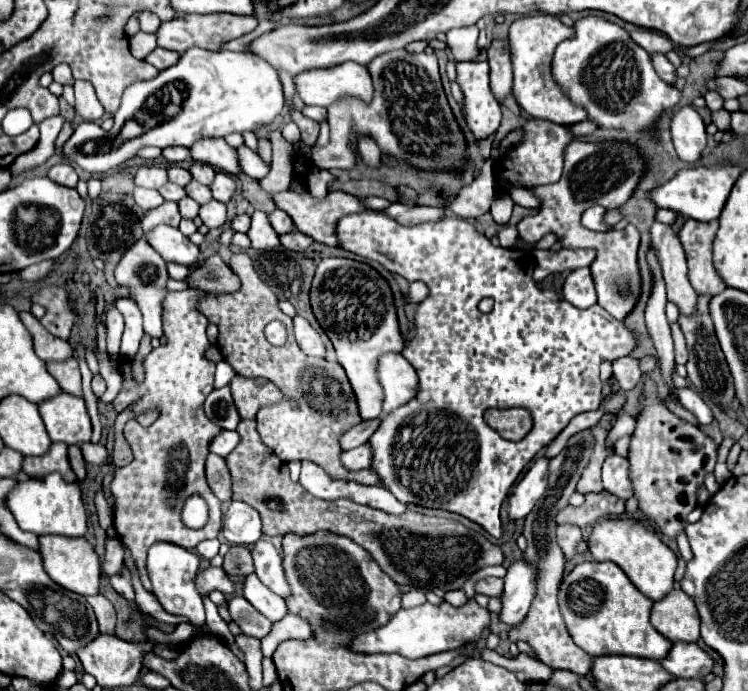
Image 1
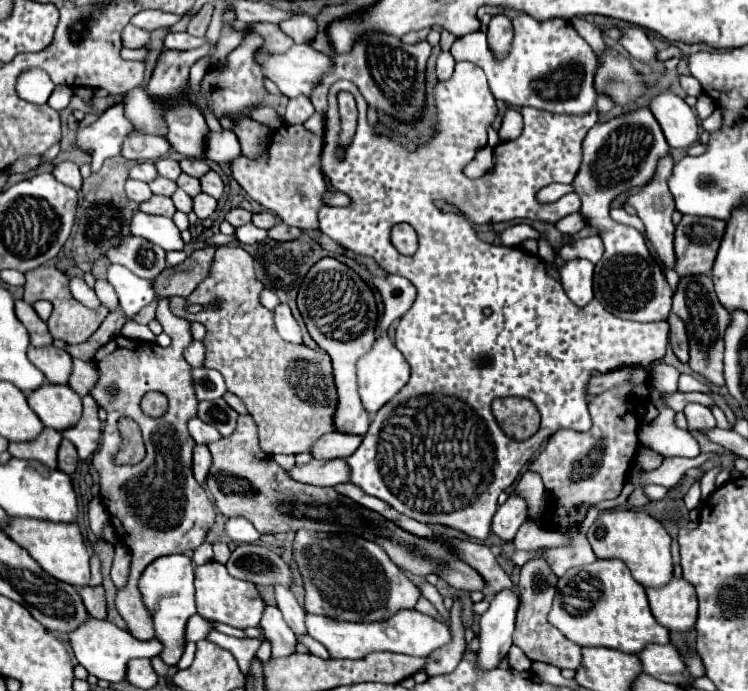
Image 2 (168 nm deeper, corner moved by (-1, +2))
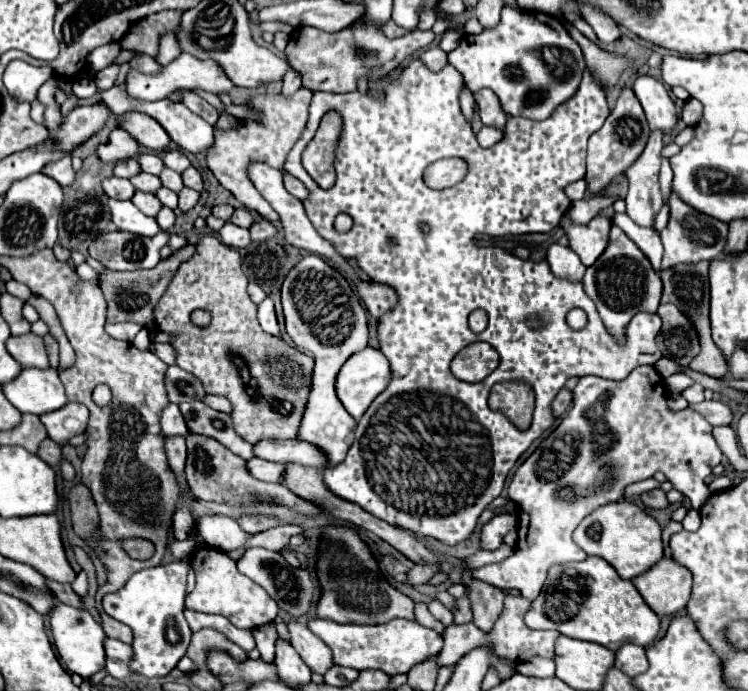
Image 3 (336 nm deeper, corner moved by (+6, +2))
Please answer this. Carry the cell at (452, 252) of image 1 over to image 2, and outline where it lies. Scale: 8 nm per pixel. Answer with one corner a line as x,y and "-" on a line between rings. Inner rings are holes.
457,62
453,76
447,82
437,84
435,104
439,110
437,136
427,146
407,152
397,142
375,136
373,128
367,124
367,106
357,86
347,80
339,80
331,86
321,162
325,178
329,178
331,186
351,196
353,202
347,208
323,208
319,214
319,228
333,242
355,254
373,258
383,270
411,280
417,288
417,300
401,318
395,336
395,346
411,366
411,378
407,386
375,414
361,446
347,458
351,468
349,480
361,486
367,494
389,502
395,510
419,522
445,524
465,532
471,538
485,540
491,534
491,518
497,512
499,494
515,482
519,470
539,450
539,446
561,428
573,428
579,432
589,430
591,414
587,402
587,382
591,380
593,370
611,372
617,366
647,366
649,362
663,358
669,324
621,320
607,312
597,300
589,302
585,308
579,308
567,298
561,282
547,276
538,256
527,254
523,248
491,246
473,230
474,225
507,222
515,218
555,224
563,216
579,212
581,200
575,194
569,194
551,206
541,206
535,200
535,194
547,184
571,182
575,178
581,164
581,142
587,130
599,120
595,110
585,116
571,116
551,114
531,107
521,108
524,122
521,136
499,143
494,148
491,170
483,178
471,180
463,174
463,168
473,160
475,152
487,144
489,128
483,118
477,117
494,117
495,120
499,114
485,72
475,64
-
339,92
351,92
359,110
357,132
351,138
351,144
345,148
339,142
-
439,198
457,206
465,218
455,212
439,210
433,204
-
399,222
409,222
417,232
419,248
413,256
403,256
391,244
391,228
-
485,306
493,310
491,316
483,316
-
519,394
521,398
529,398
541,412
539,432
523,442
507,438
495,424
491,411
495,398

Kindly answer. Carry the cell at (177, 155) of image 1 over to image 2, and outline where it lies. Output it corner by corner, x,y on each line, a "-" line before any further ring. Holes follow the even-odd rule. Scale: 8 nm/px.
133,130
123,146
123,156
129,160
159,160
171,154
171,144
165,138

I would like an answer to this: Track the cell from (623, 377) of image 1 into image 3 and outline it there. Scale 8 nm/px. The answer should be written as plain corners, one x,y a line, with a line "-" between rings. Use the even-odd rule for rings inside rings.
704,400
700,404
692,404
694,410
698,410
700,414
704,414
704,418
712,424
712,426
728,426
732,422
732,410
718,400

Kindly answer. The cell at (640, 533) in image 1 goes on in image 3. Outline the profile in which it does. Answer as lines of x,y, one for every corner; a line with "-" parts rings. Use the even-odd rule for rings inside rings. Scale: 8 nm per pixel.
618,500
598,508
594,514
586,516
574,530
574,542
588,554
604,558
620,578
632,580
648,568
652,568
662,558
662,528
634,502

